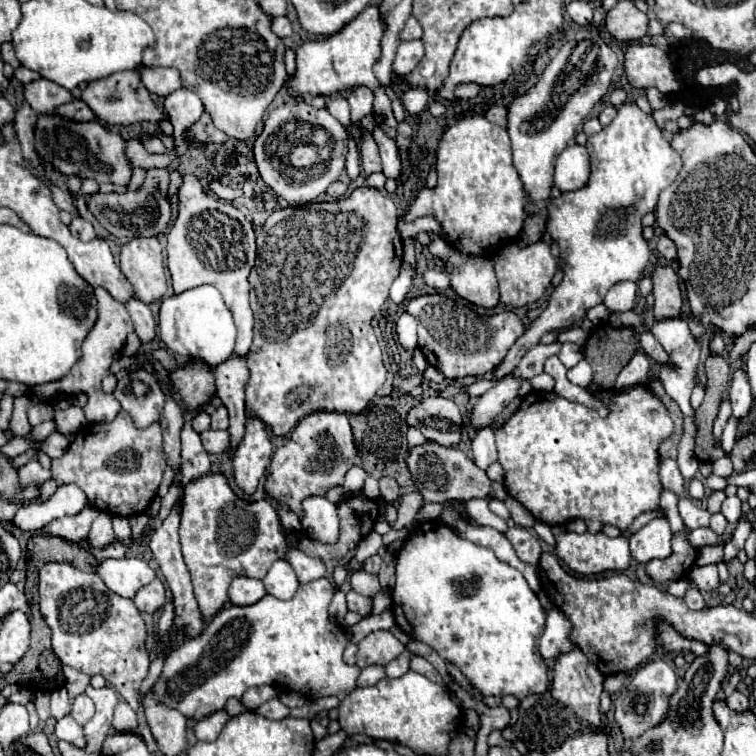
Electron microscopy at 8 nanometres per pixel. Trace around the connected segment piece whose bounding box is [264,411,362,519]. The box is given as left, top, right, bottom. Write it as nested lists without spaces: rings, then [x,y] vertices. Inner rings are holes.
[[[318,411],[308,415],[294,427],[290,441],[278,447],[272,463],[266,471],[266,495],[280,505],[288,505],[300,519],[304,517],[302,501],[308,497],[324,497],[332,487],[344,483],[344,475],[350,467],[362,465],[362,453],[354,445],[354,435],[346,413]]]

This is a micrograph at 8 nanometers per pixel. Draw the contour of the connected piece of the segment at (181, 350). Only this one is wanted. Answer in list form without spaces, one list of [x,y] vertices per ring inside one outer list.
[[[210,285],[194,287],[190,291],[184,291],[182,295],[164,299],[160,307],[158,329],[160,339],[172,353],[186,359],[200,359],[208,367],[218,367],[220,363],[224,363],[232,355],[236,343],[236,325],[232,313],[224,305],[220,291]]]

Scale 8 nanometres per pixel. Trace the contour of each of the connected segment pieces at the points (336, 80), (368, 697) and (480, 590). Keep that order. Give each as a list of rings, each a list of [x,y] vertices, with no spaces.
[[[368,5],[358,19],[350,21],[338,35],[302,43],[296,49],[296,75],[288,79],[292,95],[334,95],[342,93],[344,89],[366,85],[374,93],[374,115],[378,125],[390,135],[396,135],[396,119],[392,115],[390,97],[386,95],[384,87],[378,83],[374,75],[374,65],[382,55],[382,37],[386,31],[386,23],[382,21],[382,11],[378,5]]]
[[[416,671],[398,679],[382,679],[374,687],[354,689],[338,705],[338,723],[346,735],[370,735],[374,739],[396,741],[420,755],[446,755],[448,743],[457,735],[463,712],[450,699],[450,691],[432,683]]]
[[[426,521],[426,523],[418,523],[412,531],[410,531],[410,539],[404,543],[404,547],[396,553],[396,587],[392,591],[392,613],[394,613],[394,619],[396,619],[396,625],[400,629],[404,629],[408,633],[412,633],[414,639],[430,645],[442,659],[448,659],[450,663],[454,663],[462,673],[464,677],[470,681],[470,685],[482,695],[482,697],[504,697],[504,695],[514,695],[518,701],[522,701],[526,695],[532,695],[532,693],[546,693],[550,689],[550,679],[548,679],[548,667],[546,667],[546,661],[544,657],[538,653],[538,641],[542,637],[542,631],[544,631],[544,625],[546,625],[546,611],[544,607],[540,605],[536,593],[530,589],[530,585],[526,583],[524,575],[510,567],[508,563],[504,561],[498,561],[494,557],[494,553],[490,549],[484,549],[484,547],[478,547],[466,539],[462,539],[460,535],[454,533],[454,529],[450,529],[448,525],[444,523],[438,523],[438,521]]]

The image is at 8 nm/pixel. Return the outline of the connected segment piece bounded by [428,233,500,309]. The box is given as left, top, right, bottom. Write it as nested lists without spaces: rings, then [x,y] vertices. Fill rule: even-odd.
[[[430,233],[430,245],[428,251],[432,255],[438,255],[446,261],[446,273],[450,275],[452,281],[452,289],[466,301],[484,307],[484,309],[494,309],[498,305],[498,279],[496,279],[496,271],[494,271],[494,263],[488,257],[474,257],[474,255],[464,255],[458,253],[454,247],[450,247],[446,241],[442,241],[436,233]]]

